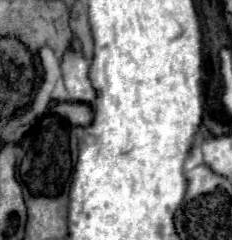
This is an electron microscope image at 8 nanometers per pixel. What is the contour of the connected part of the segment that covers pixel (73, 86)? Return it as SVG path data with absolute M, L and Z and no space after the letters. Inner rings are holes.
M72 42L72 50L68 50L60 62L62 66L62 74L64 74L64 84L68 88L68 94L70 94L70 100L74 102L84 102L84 104L90 104L94 106L96 102L96 90L90 82L90 76L88 76L88 70L90 70L90 64L88 60L82 56L82 48L80 48L80 42Z

